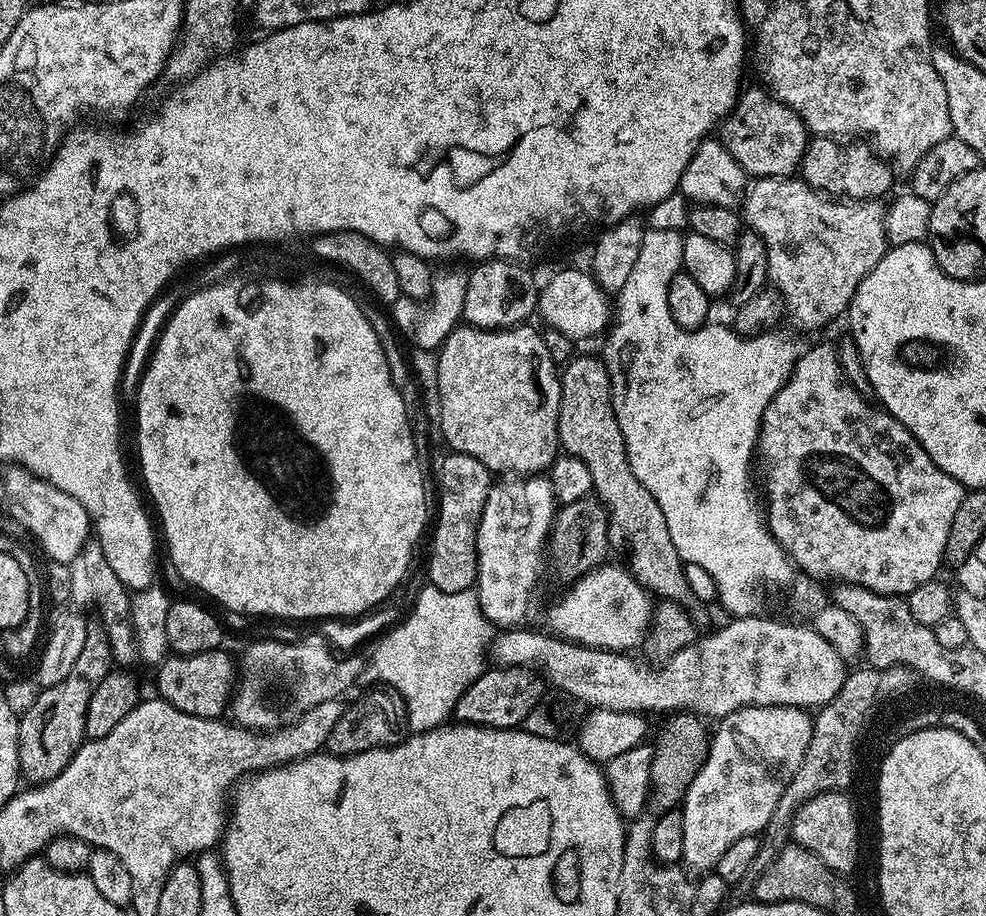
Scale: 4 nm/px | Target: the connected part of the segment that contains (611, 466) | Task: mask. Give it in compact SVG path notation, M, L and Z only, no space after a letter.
M576 356L565 368L563 365L558 434L561 449L567 455L586 462L592 492L608 512L608 539L613 545L625 544L628 547L626 567L632 577L653 597L675 602L691 610L693 620L703 621L703 610L694 608L700 606L697 606L696 595L686 583L685 563L680 559L678 550L674 550L666 517L662 515L658 502L654 502L654 494L650 494L650 490L634 478L634 470L630 470L626 442L622 438L622 430L618 430L618 418L612 405L612 383L603 359Z

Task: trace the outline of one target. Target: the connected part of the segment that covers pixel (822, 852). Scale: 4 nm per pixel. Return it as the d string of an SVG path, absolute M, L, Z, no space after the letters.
M843 791L823 792L804 801L792 817L790 836L806 850L818 854L826 866L841 874L849 874L856 868L860 856L860 828L856 825L856 808L844 797Z

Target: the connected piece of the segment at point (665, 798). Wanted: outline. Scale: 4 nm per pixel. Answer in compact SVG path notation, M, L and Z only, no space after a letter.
M677 712L675 714L669 715L667 717L668 720L664 724L664 729L660 732L660 737L657 738L657 740L654 740L654 751L652 753L652 787L650 789L650 800L651 803L654 805L657 804L657 809L660 810L672 810L677 807L683 801L684 799L684 793L687 792L688 787L690 786L690 782L692 779L696 776L696 771L701 768L701 766L704 765L704 759L708 757L708 746L710 743L710 732L709 729L704 729L705 721L701 719L701 717L690 713L690 712Z

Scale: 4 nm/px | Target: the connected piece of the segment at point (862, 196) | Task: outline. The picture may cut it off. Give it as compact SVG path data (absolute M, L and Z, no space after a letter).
M836 138L809 139L808 148L798 169L805 184L832 198L850 200L880 200L892 188L894 172L873 149L864 142L841 142Z

